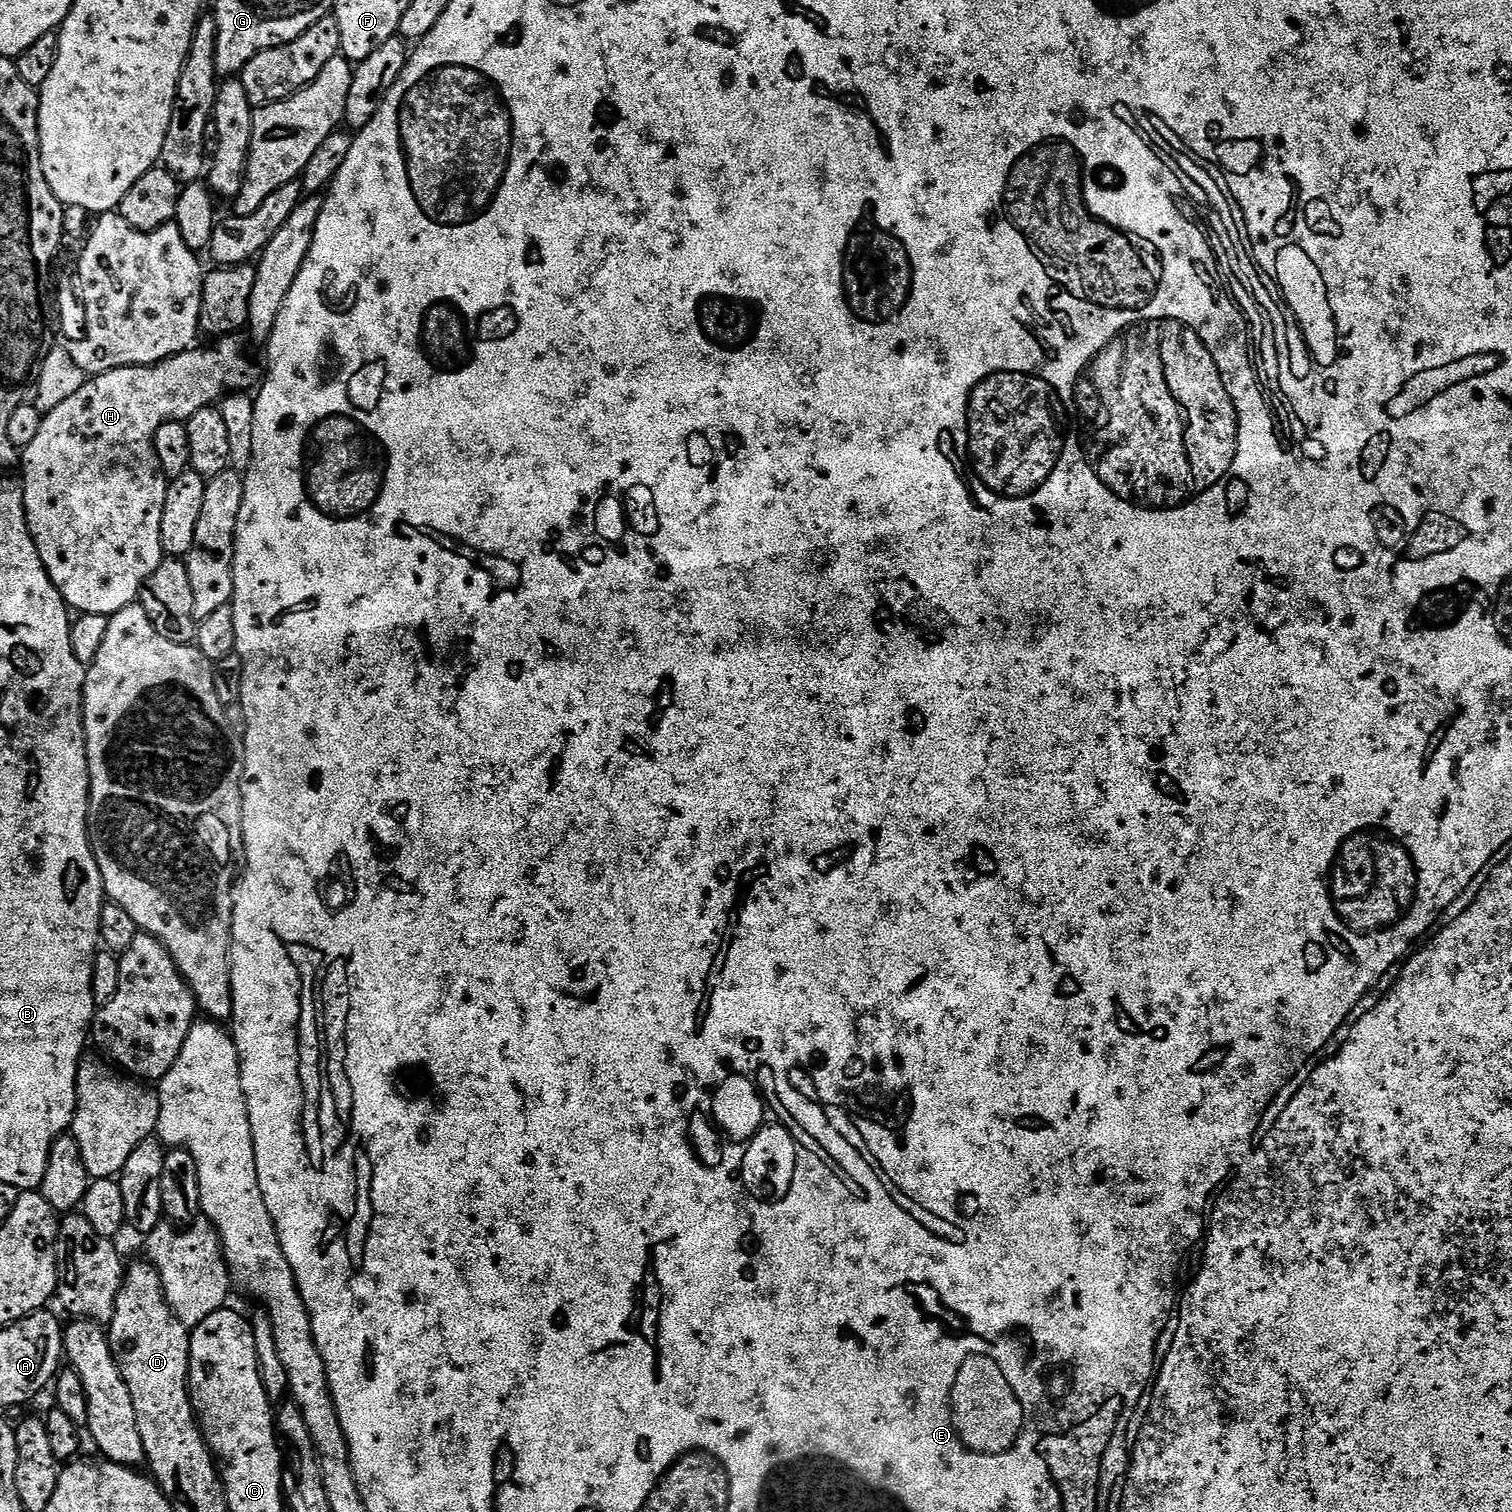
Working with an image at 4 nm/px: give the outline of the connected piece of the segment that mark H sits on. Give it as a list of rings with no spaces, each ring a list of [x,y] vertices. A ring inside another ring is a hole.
[[[235,335],[225,336],[217,339],[213,348],[200,349],[200,346],[193,347],[186,352],[179,352],[178,355],[163,360],[155,366],[142,368],[115,368],[101,376],[92,376],[78,394],[66,398],[62,406],[54,406],[43,417],[41,429],[34,437],[34,442],[22,450],[22,468],[24,464],[24,476],[22,475],[22,487],[24,489],[24,505],[26,506],[26,518],[28,529],[34,538],[34,546],[38,546],[38,554],[42,558],[42,566],[48,571],[48,577],[54,582],[56,589],[60,591],[60,597],[70,607],[77,607],[85,614],[102,614],[110,617],[118,610],[137,603],[140,599],[140,591],[144,584],[158,570],[158,566],[166,558],[162,546],[162,510],[166,506],[166,494],[170,483],[165,476],[162,466],[158,462],[158,454],[154,450],[154,434],[158,434],[158,426],[162,426],[171,420],[186,422],[198,410],[211,408],[225,395],[226,390],[248,390],[252,384],[252,368],[248,365],[246,357],[240,353],[240,344],[236,341]]]

